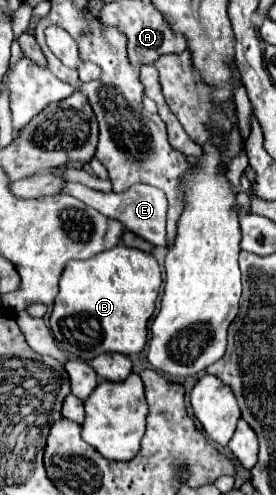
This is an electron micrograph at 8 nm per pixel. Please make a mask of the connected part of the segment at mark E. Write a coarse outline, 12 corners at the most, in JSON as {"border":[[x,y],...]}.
{"border":[[81,183],[63,193],[165,245],[165,195],[149,185],[101,193]]}

